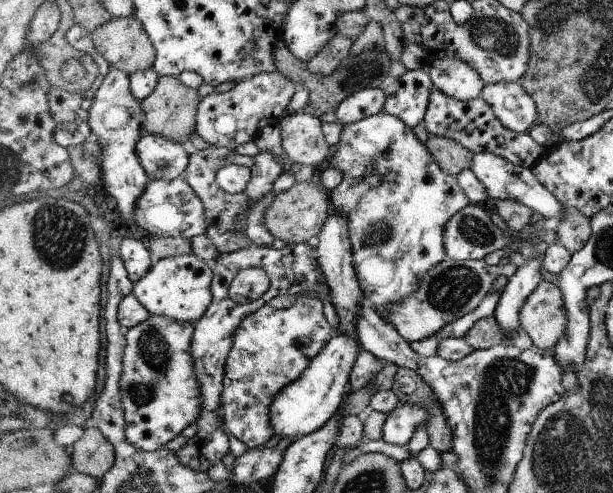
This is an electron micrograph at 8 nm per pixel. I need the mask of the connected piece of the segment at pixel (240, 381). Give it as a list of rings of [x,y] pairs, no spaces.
[[[310,294],[297,296],[297,301],[291,308],[274,310],[264,305],[239,326],[234,337],[233,349],[227,358],[226,388],[223,397],[223,410],[227,430],[240,439],[250,449],[263,445],[274,437],[275,430],[270,420],[270,409],[275,398],[287,386],[294,384],[311,364],[317,359],[322,350],[330,343],[331,326],[323,318],[323,304]]]

